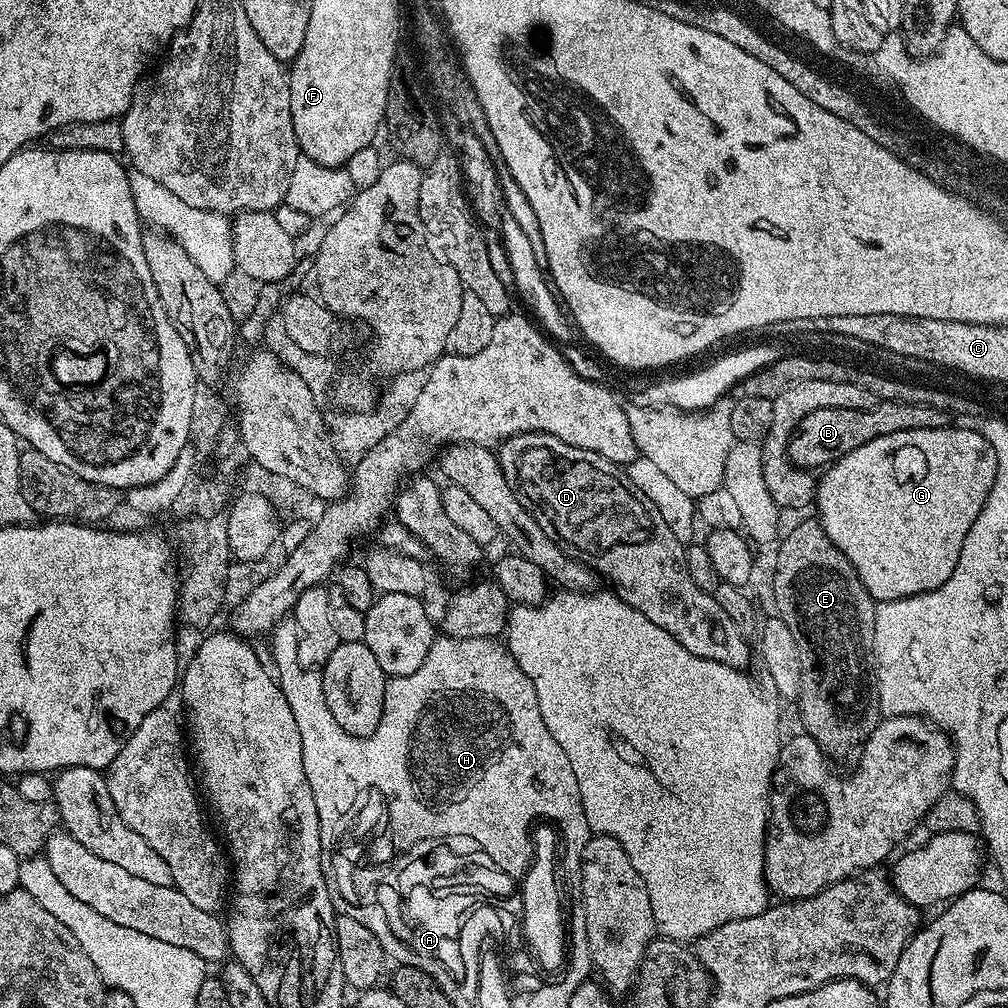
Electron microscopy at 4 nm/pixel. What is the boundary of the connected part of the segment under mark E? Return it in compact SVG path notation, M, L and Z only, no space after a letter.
M819 519L804 520L801 524L796 524L788 532L788 537L784 541L779 541L780 549L776 552L776 573L772 576L772 596L776 599L776 608L779 615L790 626L790 634L794 634L794 642L798 646L798 658L802 662L802 682L800 683L800 720L804 723L803 731L812 736L818 742L818 746L823 748L829 757L844 756L848 751L859 749L868 735L873 732L877 724L880 723L882 715L880 713L879 698L876 695L876 674L874 671L874 657L872 647L874 646L874 618L876 617L877 601L872 599L872 595L862 586L854 566L850 566L850 558L830 542L826 530L820 525Z

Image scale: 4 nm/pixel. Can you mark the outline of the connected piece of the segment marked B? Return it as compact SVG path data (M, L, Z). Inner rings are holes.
M881 400L877 403L876 407L867 408L866 410L846 410L845 408L814 410L810 414L806 414L806 418L802 418L802 422L798 422L794 434L790 434L788 460L795 468L823 470L838 458L850 454L850 450L858 450L858 446L866 446L866 442L874 442L874 438L878 438L879 436L898 434L902 430L934 430L935 428L946 428L949 427L949 424L949 413L938 410L937 408L931 408L925 404L911 404L910 402L902 402L901 400Z

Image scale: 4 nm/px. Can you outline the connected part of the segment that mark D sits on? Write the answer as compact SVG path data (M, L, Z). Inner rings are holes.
M523 432L521 436L511 436L509 440L499 445L498 459L506 482L512 487L512 491L519 496L521 504L528 509L528 513L535 518L542 531L551 540L554 540L565 554L572 556L575 560L581 560L586 567L592 569L597 577L604 579L605 576L612 583L610 585L611 591L619 596L622 602L626 602L634 610L645 614L646 618L650 618L650 622L654 622L654 626L662 626L662 630L666 630L666 634L673 636L678 643L684 644L686 650L690 650L690 654L698 654L698 658L710 658L714 662L722 662L722 666L730 666L731 668L744 670L749 667L747 664L754 660L753 649L752 652L748 649L749 641L740 633L738 626L734 626L734 622L730 622L730 614L722 606L719 606L715 595L702 590L692 580L687 566L687 547L675 538L658 508L652 504L652 500L647 498L642 490L638 490L629 482L628 473L622 470L621 465L602 458L596 452L582 450L578 446L570 446L569 444L563 445L558 438L547 436L544 432ZM532 463L536 463L536 472L528 472L528 464Z

